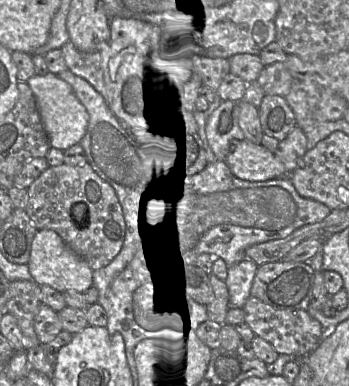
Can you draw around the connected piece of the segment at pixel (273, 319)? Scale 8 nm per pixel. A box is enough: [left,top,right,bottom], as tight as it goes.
[242,298,322,358]

